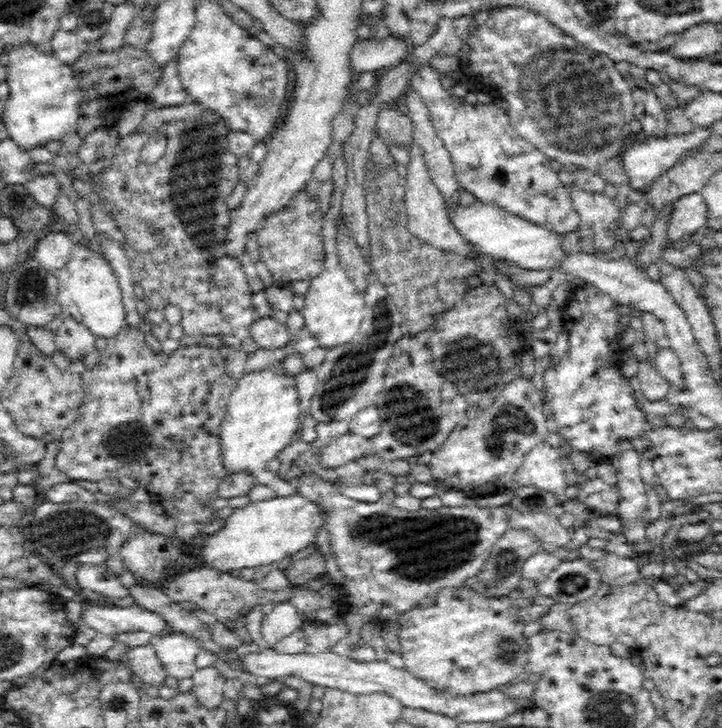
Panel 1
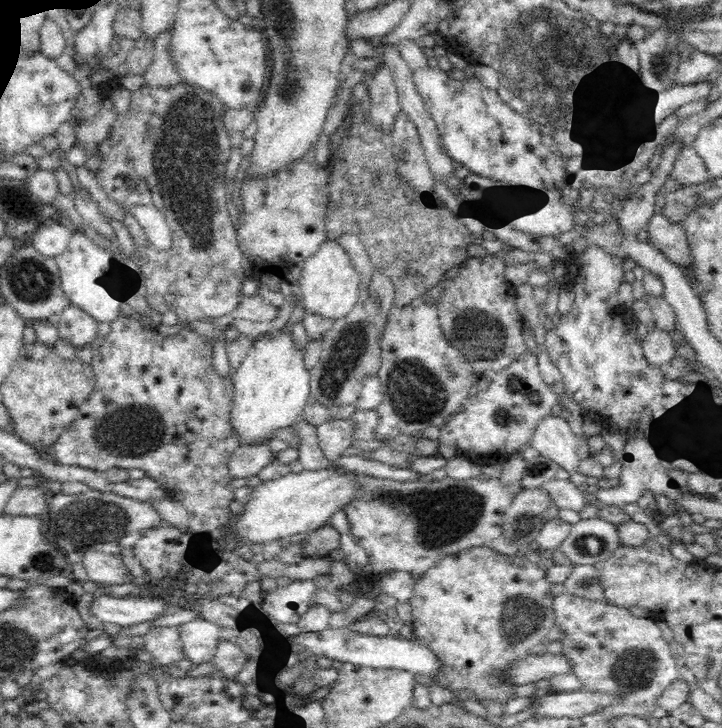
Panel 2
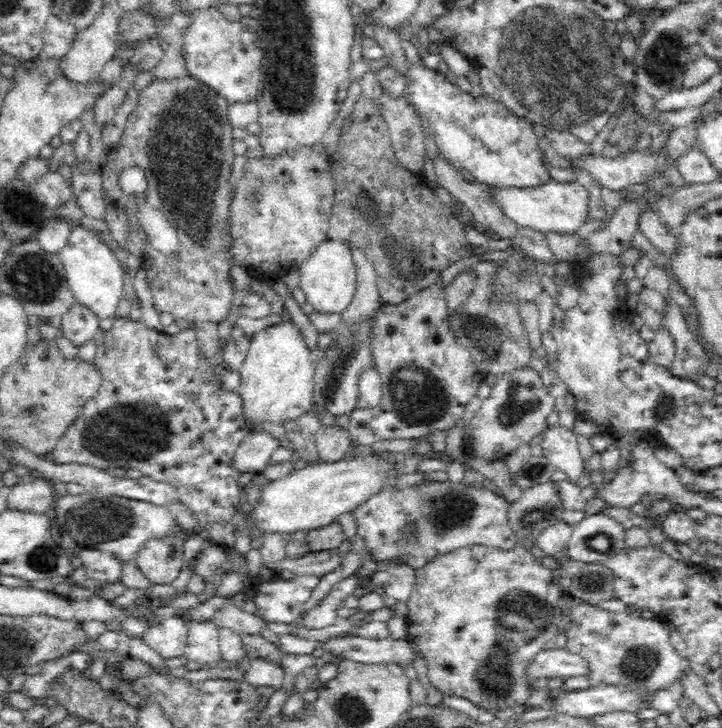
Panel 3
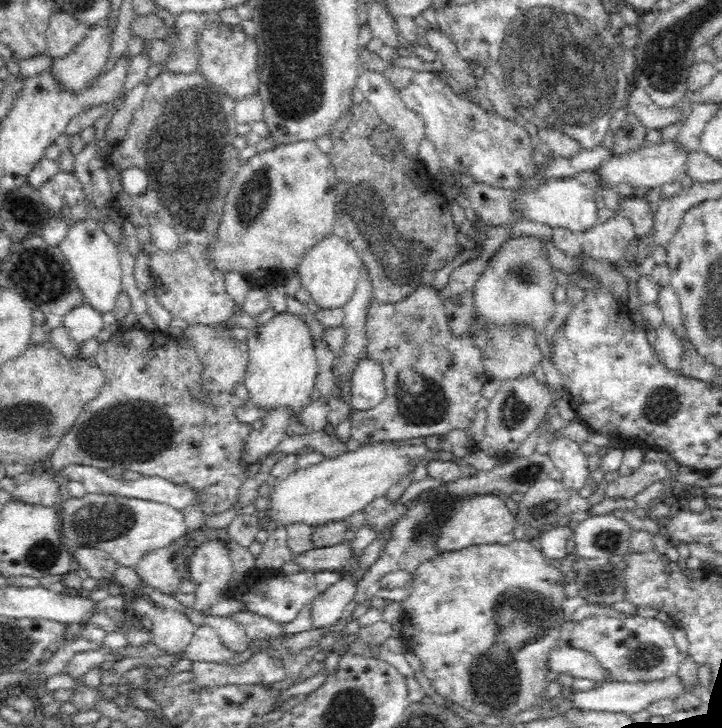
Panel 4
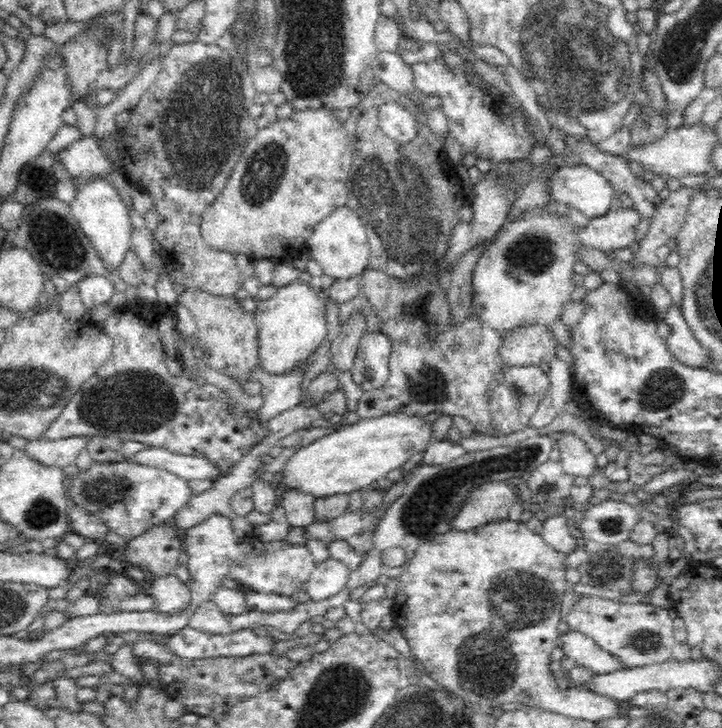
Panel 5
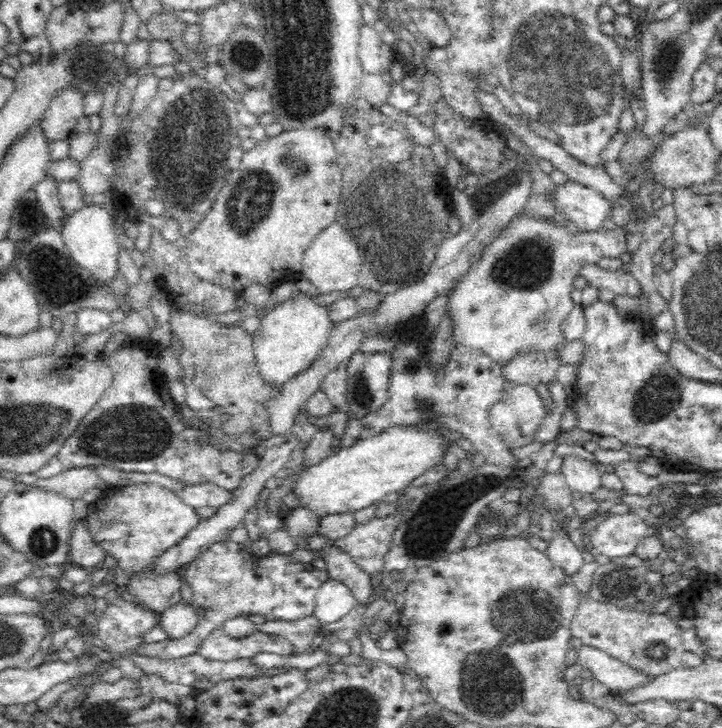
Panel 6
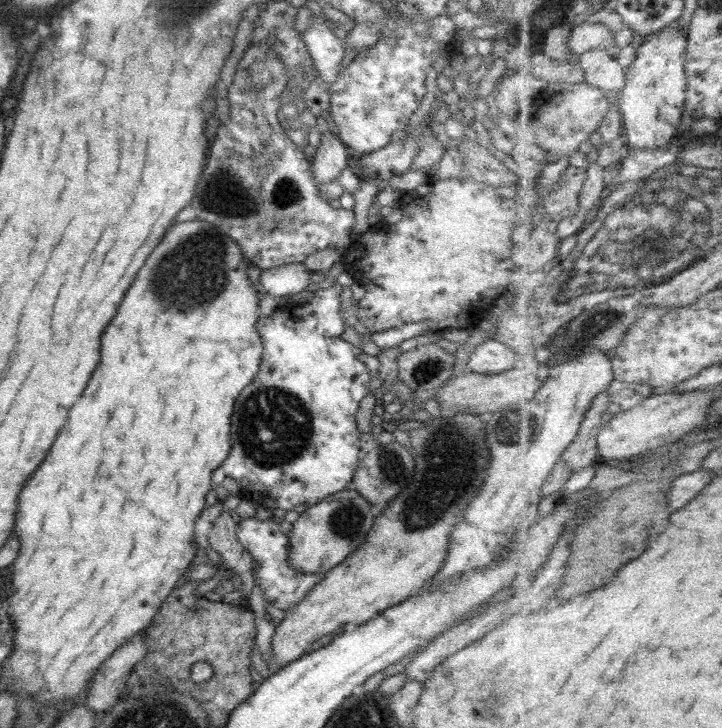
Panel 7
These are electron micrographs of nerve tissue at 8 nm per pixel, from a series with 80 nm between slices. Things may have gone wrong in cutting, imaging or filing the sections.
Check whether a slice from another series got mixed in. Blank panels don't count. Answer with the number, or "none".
7

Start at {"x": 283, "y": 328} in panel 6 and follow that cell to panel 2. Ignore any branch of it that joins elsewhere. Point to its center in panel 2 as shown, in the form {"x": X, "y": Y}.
{"x": 271, "y": 387}

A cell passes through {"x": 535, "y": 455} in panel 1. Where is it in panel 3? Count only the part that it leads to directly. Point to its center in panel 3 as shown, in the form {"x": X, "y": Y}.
{"x": 560, "y": 446}

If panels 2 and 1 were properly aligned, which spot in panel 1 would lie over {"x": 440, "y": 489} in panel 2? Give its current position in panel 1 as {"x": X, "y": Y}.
{"x": 431, "y": 518}

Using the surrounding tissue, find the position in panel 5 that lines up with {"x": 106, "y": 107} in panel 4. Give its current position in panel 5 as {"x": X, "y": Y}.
{"x": 121, "y": 75}

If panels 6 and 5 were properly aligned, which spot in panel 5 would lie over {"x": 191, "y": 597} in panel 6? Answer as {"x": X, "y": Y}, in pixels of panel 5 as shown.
{"x": 188, "y": 568}

